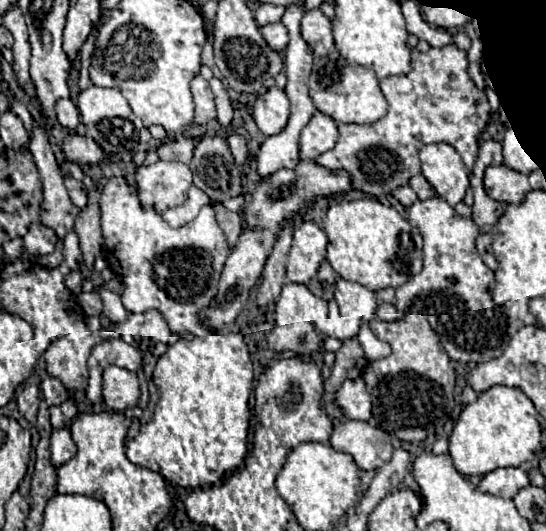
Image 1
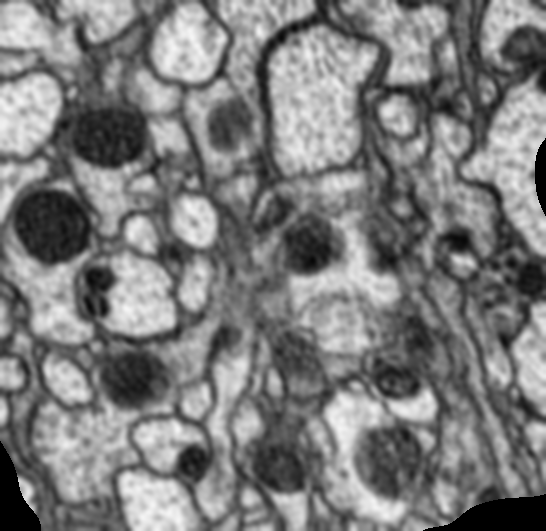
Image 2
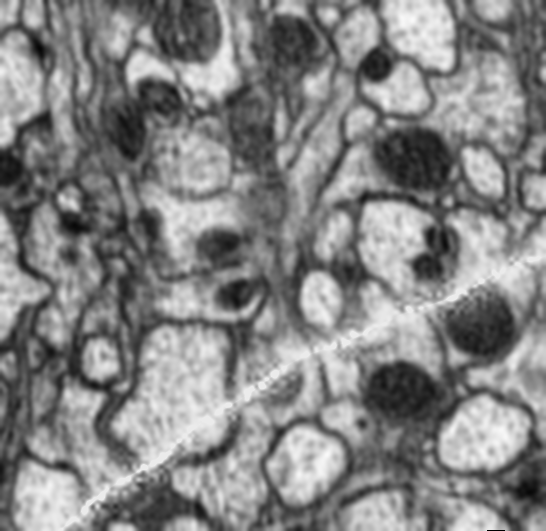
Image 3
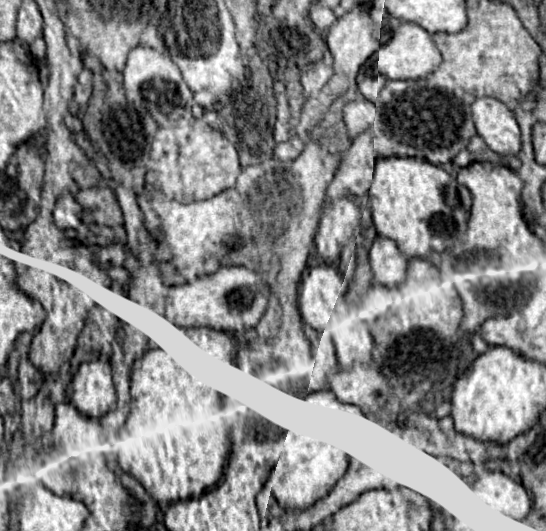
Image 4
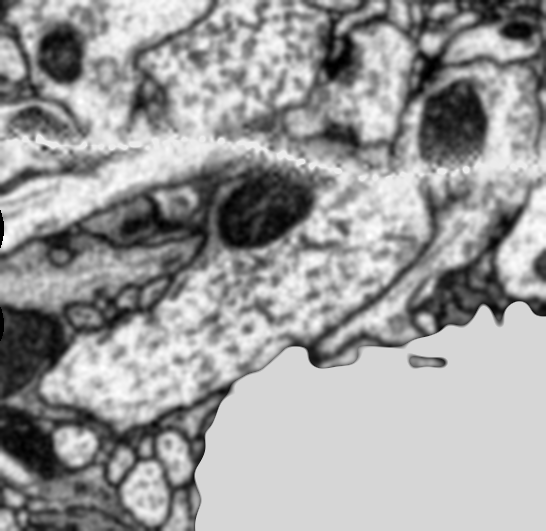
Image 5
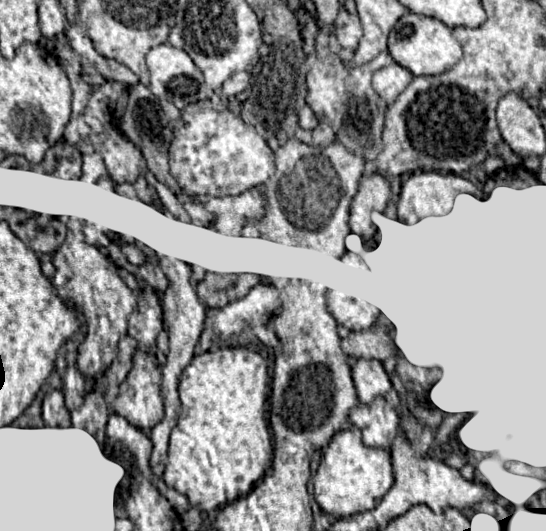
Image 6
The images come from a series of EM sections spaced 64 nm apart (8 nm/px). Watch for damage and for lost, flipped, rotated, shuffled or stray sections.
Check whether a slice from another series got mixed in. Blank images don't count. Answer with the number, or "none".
5

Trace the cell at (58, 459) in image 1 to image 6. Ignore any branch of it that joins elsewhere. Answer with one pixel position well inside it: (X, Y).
(93, 415)

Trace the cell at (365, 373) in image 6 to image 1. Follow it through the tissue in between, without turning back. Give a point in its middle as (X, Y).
(352, 398)

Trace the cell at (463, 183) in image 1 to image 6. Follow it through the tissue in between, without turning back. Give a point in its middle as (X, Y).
(520, 127)

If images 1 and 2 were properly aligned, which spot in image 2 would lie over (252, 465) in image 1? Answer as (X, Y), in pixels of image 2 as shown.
(256, 53)

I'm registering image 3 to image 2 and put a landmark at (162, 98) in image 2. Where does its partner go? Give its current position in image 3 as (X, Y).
(342, 419)

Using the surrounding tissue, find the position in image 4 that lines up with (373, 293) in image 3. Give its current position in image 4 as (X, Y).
(387, 252)

